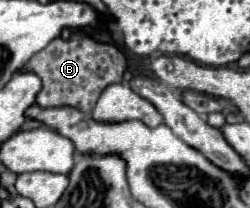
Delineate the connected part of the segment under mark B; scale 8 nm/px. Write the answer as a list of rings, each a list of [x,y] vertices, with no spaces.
[[[75,33],[69,41],[53,39],[41,53],[33,55],[23,71],[33,71],[41,77],[43,89],[37,95],[41,109],[49,107],[75,107],[81,113],[91,113],[99,95],[107,85],[121,83],[127,67],[125,55],[111,43],[99,43],[85,33]]]

